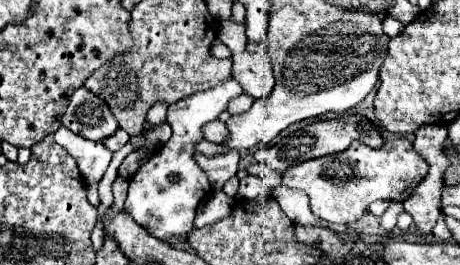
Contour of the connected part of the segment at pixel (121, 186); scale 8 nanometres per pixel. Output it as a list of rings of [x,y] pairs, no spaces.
[[[118,177],[112,185],[112,191],[114,191],[114,211],[122,211],[124,209],[124,201],[126,201],[126,191],[128,191],[128,181]]]

